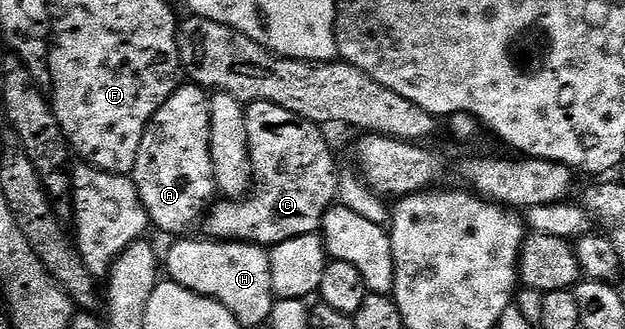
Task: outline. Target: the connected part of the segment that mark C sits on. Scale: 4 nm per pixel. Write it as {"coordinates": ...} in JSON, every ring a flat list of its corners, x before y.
{"coordinates":[[253,103,246,108,249,149,253,161,253,190,242,199,220,198,202,220,202,234,216,241,256,243,268,249,293,237,314,235,323,226,323,218,337,203,341,191,341,175,335,172,335,155,316,124,289,109,272,103]]}

